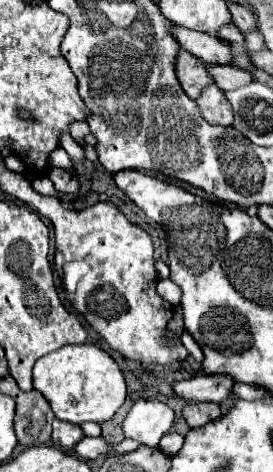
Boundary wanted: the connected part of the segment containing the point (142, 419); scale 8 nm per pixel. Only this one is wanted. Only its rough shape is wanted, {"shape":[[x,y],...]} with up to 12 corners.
{"shape":[[138,400],[122,432],[158,446],[172,428],[174,410],[158,400]]}

